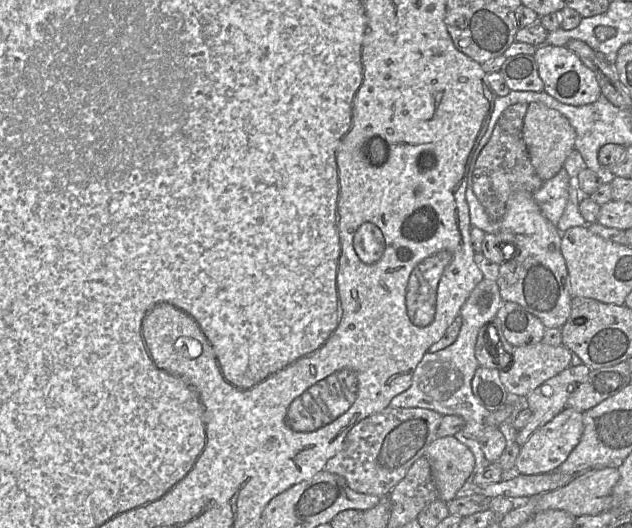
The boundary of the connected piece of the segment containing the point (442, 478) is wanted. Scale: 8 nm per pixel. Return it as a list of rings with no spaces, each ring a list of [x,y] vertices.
[[[454,436],[441,437],[428,446],[426,457],[439,499],[449,502],[457,498],[475,466],[470,449]]]

